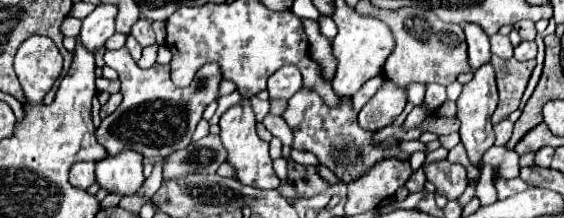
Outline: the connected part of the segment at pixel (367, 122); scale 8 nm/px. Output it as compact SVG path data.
M385 80L381 90L361 108L359 126L369 132L381 130L393 124L393 120L403 112L405 104L407 104L405 90Z

